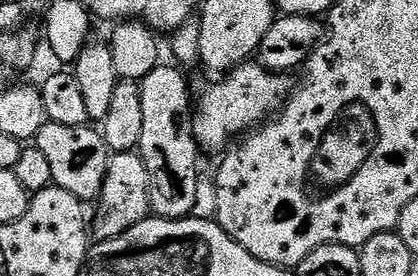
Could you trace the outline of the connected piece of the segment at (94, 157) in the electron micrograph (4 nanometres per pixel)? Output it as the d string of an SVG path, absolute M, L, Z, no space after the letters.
M46 121L43 129L39 129L35 140L39 153L45 154L51 165L54 184L67 189L67 193L75 193L75 197L83 201L96 200L101 194L111 158L110 149L105 144L105 138L101 136L100 130L93 128L92 131L91 128L89 125L72 127Z

